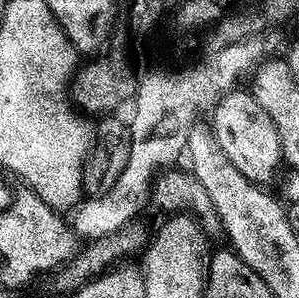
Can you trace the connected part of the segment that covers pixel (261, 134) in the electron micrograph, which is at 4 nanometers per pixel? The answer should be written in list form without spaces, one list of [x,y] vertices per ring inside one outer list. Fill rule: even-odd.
[[[235,89],[222,96],[222,100],[215,105],[212,118],[212,130],[214,140],[228,153],[228,161],[244,173],[253,183],[266,185],[266,182],[274,175],[274,170],[282,163],[282,150],[280,149],[280,137],[276,133],[276,125],[272,125],[272,117],[260,109],[253,94],[249,90]]]

